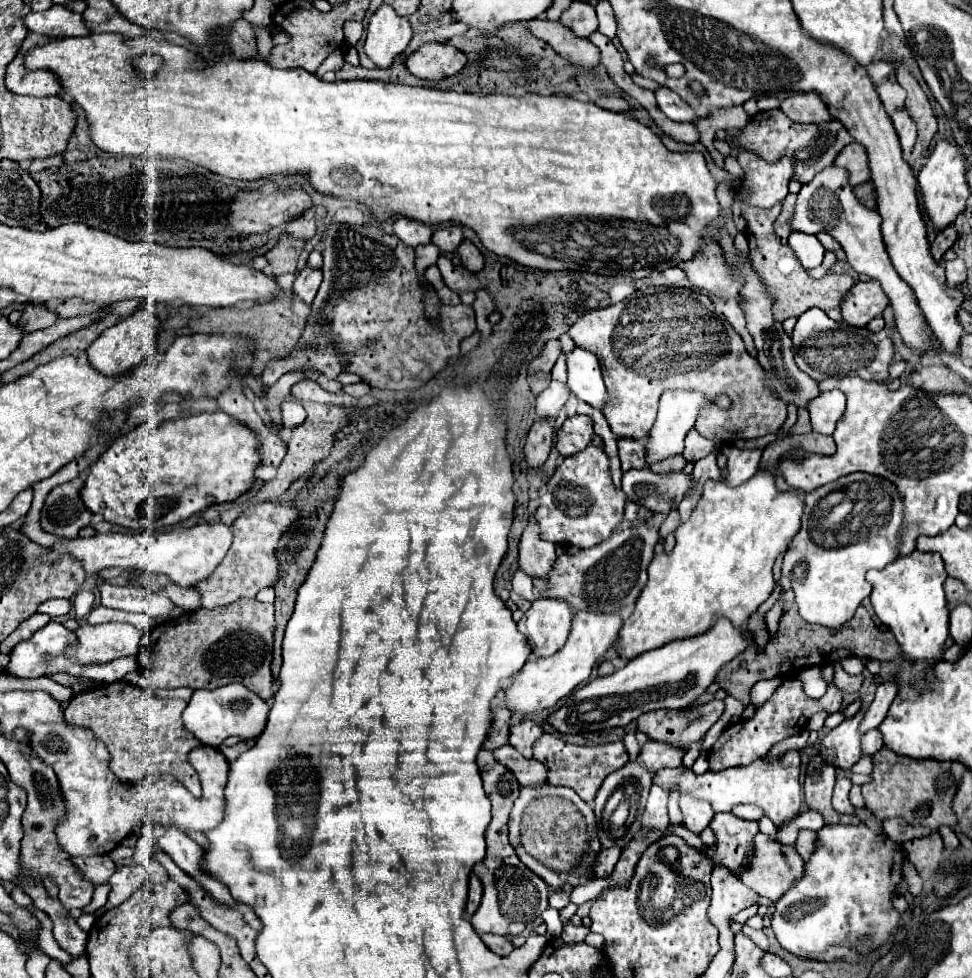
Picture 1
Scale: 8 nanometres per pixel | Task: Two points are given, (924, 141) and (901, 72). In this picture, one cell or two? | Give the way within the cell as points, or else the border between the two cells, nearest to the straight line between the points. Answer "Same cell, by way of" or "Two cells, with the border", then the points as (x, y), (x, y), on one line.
Same cell, by way of (923, 133), (925, 118)

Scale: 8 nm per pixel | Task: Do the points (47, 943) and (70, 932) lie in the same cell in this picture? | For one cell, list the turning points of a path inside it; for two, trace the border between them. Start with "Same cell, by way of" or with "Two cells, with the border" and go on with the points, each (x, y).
Two cells, with the border (33, 905), (50, 917), (52, 920), (52, 933), (54, 933), (56, 943), (74, 958)

